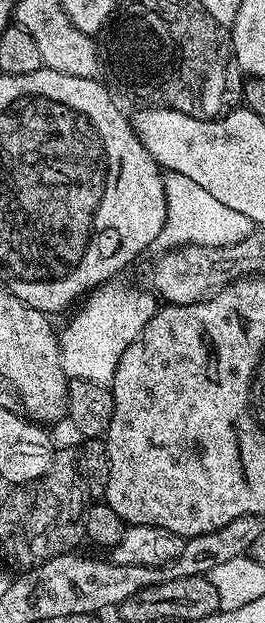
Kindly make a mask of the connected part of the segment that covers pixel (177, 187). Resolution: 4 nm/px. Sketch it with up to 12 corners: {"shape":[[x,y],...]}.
{"shape":[[185,174],[163,178],[163,246],[232,244],[245,214]]}

